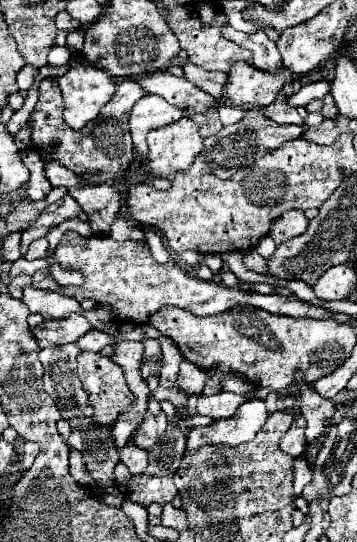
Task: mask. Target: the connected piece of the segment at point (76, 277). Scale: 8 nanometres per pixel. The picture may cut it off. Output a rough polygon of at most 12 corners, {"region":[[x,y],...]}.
{"region":[[49,263],[49,277],[57,285],[83,285],[75,267]]}

